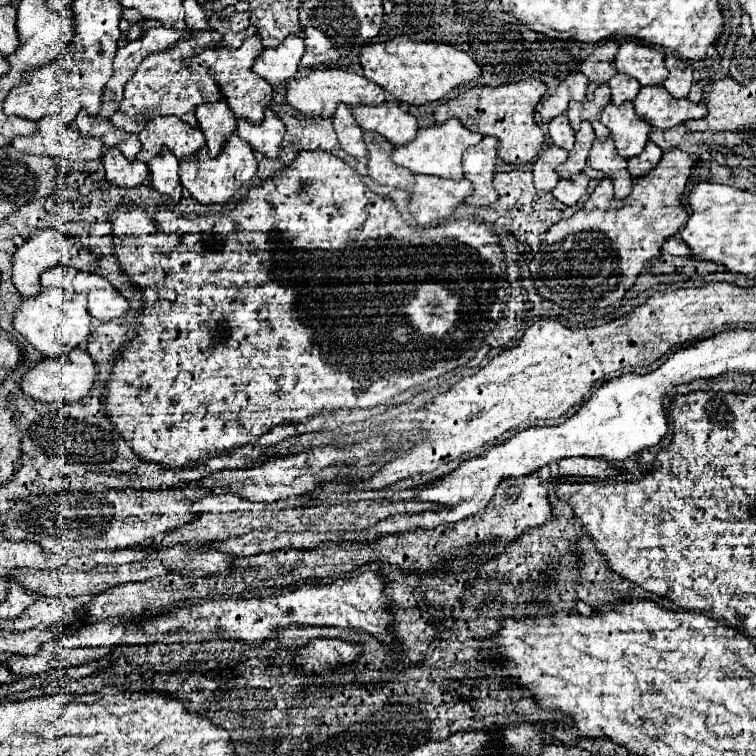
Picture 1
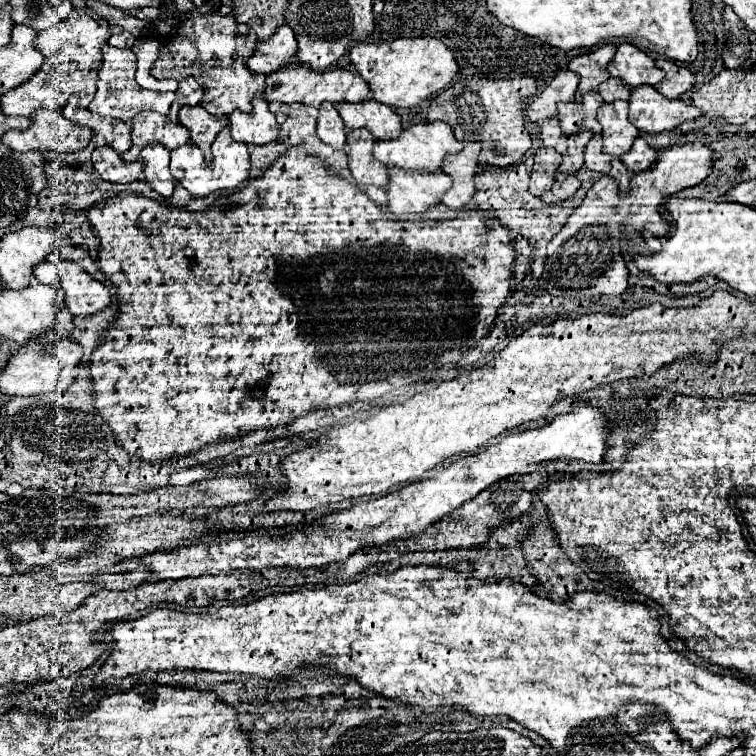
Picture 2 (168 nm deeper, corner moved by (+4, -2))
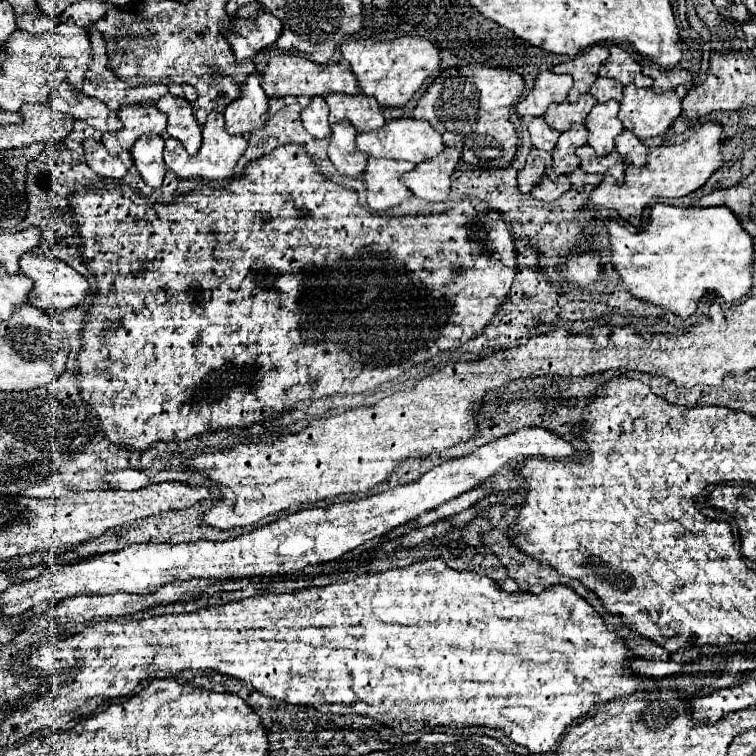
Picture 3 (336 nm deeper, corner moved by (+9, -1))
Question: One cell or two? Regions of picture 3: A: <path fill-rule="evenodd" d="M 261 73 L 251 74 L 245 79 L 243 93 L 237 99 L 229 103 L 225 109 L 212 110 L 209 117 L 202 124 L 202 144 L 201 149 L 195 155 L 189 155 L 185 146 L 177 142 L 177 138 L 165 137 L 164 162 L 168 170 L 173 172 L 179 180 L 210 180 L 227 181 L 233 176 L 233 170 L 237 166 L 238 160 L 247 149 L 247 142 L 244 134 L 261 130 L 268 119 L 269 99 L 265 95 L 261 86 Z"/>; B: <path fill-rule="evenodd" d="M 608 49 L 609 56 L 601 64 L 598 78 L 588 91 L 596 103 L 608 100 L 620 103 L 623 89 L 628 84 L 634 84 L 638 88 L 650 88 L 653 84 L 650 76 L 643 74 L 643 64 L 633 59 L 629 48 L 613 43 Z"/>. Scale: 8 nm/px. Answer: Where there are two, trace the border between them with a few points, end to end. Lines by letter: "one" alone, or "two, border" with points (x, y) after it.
A: two, border (223, 110), (224, 129), (231, 134), (242, 136)
B: two, border (598, 77), (603, 76), (616, 79), (624, 86)

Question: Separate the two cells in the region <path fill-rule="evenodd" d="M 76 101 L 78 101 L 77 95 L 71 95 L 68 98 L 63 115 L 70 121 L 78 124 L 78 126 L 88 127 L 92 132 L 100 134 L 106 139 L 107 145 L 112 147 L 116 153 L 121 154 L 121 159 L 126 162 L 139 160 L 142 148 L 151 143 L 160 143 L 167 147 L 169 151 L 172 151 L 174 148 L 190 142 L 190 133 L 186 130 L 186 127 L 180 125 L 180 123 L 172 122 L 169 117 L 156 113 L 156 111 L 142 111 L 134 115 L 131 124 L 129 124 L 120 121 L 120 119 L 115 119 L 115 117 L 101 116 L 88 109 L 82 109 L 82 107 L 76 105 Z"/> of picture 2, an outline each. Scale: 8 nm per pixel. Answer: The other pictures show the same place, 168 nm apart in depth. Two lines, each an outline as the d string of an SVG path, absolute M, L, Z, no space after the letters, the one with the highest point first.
M71 95L68 98L63 110L66 118L78 126L88 127L92 132L100 134L116 153L123 154L130 149L131 124L115 119L115 117L101 116L88 109L82 109L76 105L76 101L78 101L77 95Z
M145 110L132 119L131 140L130 149L121 154L121 159L126 162L139 160L142 148L151 143L160 143L172 151L190 142L190 133L186 127L172 122L166 115Z

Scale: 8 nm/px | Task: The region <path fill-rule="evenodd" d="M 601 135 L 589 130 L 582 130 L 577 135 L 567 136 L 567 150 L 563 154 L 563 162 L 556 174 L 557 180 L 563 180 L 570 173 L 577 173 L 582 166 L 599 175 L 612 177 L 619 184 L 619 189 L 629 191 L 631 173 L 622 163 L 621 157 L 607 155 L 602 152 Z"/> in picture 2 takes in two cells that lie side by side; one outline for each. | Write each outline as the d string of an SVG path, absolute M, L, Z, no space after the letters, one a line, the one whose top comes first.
M582 130L577 135L567 136L567 150L563 162L556 174L557 180L563 180L570 173L577 173L585 165L584 148L592 139L593 132Z
M593 134L584 148L585 167L590 171L596 171L599 175L612 177L619 184L620 190L629 191L631 173L625 167L625 163L622 163L621 157L603 153L602 146L601 135Z

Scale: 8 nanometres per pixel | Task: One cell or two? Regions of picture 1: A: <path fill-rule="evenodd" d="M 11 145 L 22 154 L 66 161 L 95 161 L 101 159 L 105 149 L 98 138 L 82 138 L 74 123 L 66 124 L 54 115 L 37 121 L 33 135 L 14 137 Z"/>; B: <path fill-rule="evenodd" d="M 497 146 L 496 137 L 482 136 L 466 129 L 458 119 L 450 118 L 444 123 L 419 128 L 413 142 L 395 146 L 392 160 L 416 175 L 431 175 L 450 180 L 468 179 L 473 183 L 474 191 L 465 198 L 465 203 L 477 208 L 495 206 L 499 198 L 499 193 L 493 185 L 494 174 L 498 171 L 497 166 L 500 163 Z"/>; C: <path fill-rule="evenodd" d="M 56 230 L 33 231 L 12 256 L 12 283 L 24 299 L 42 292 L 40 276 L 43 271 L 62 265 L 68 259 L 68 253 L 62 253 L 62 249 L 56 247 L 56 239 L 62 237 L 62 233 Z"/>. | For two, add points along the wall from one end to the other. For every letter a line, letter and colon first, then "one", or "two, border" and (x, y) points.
A: one
B: two, border (483, 136), (461, 156), (462, 170), (465, 177)
C: one

